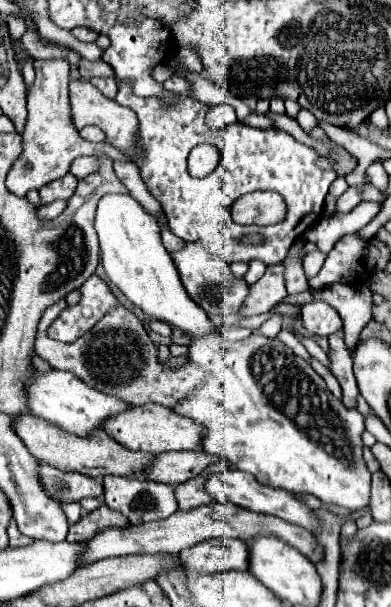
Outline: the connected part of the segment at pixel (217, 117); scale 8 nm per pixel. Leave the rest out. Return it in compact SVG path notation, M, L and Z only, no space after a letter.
M226 103L214 105L208 113L208 127L220 129L224 125L230 125L238 121L236 112L232 106Z

